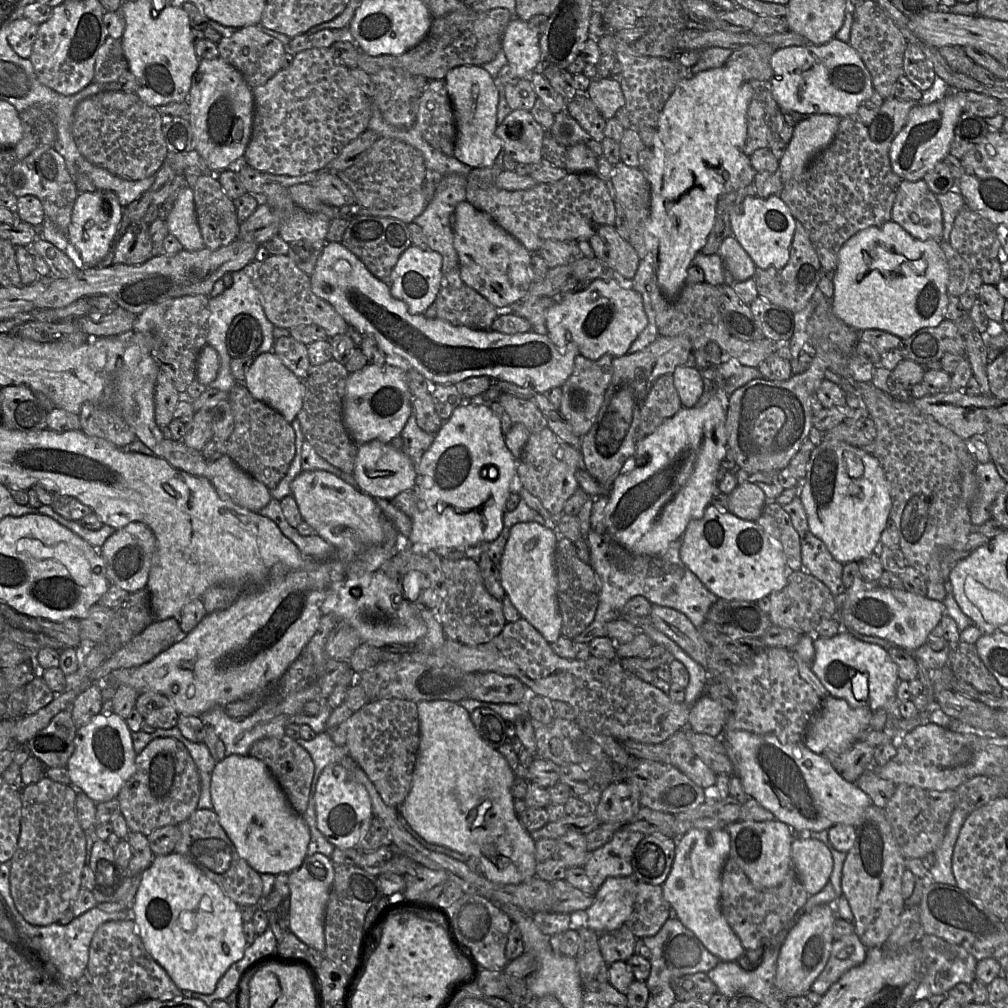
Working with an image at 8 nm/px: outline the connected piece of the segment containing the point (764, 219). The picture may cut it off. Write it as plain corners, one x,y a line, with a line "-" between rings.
779,196
746,197
731,210
730,223
732,236
748,253
756,267
765,270
781,269
787,264
795,232
795,218

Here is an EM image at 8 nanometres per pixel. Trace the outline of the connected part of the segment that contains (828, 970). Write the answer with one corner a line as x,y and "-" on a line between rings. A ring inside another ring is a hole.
856,932
835,940
829,959
811,990
824,995
841,976
850,969
864,963
867,948
862,944

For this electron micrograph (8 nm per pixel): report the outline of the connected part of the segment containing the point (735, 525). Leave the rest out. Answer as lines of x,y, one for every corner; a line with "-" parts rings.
714,505
707,506
703,517
691,520
681,538
680,557
684,564
699,578
705,587
719,599
757,602
787,584
793,570
787,565
783,547
769,536
756,522
722,512

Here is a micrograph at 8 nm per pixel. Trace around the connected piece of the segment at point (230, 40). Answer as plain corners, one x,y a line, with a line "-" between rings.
257,26
240,28
231,36
222,37
217,45
219,57
236,68
251,89
264,85
282,69
282,58
286,53
278,39
264,33

